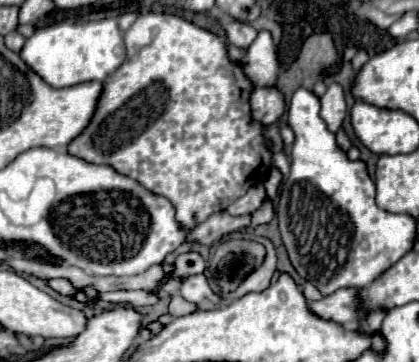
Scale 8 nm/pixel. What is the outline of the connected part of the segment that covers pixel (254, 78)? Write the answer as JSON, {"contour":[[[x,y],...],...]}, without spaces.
{"contour":[[[260,32],[252,46],[246,50],[242,68],[254,88],[270,88],[270,84],[278,82],[276,48],[268,32]]]}

